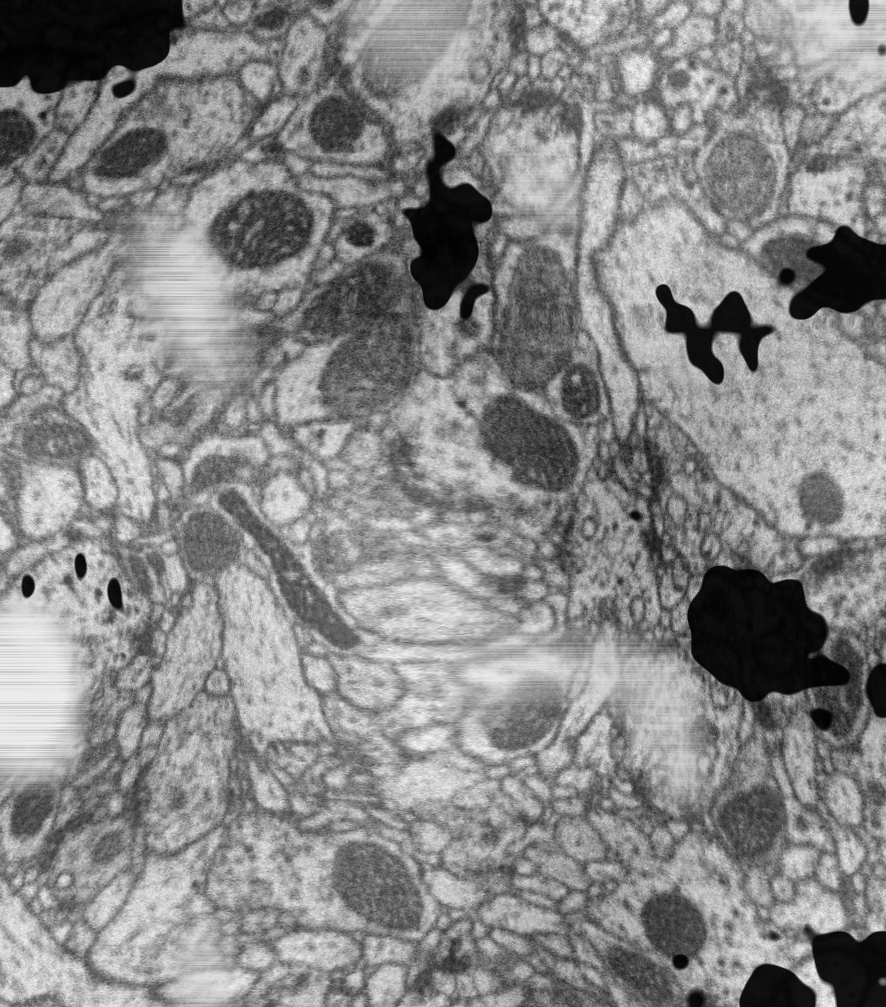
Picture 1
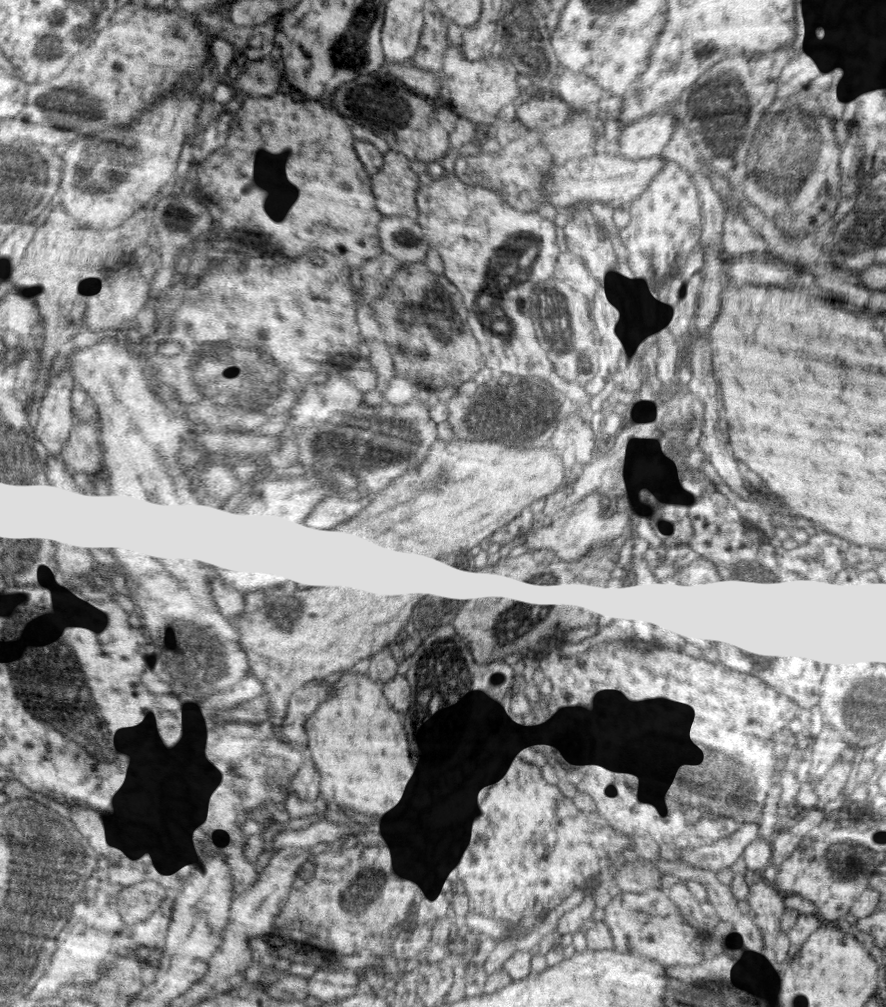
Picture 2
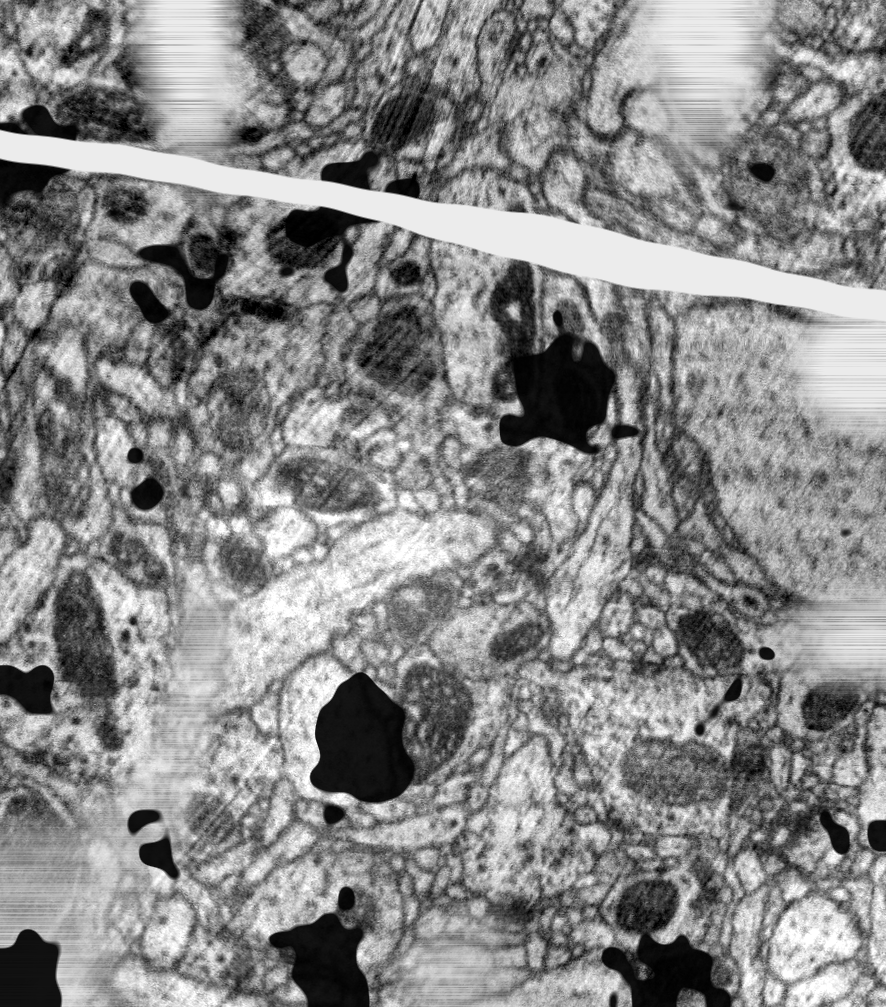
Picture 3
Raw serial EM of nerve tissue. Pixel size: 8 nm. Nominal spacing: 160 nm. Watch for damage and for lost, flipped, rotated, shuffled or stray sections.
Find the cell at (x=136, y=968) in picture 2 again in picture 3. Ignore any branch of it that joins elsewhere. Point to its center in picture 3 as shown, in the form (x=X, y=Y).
(x=101, y=946)

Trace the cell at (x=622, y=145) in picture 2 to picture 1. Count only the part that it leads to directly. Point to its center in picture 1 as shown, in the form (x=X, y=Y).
(x=651, y=121)

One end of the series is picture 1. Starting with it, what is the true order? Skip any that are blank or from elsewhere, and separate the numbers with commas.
1, 3, 2

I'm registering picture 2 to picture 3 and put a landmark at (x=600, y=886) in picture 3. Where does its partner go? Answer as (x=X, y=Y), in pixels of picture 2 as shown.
(x=594, y=890)

